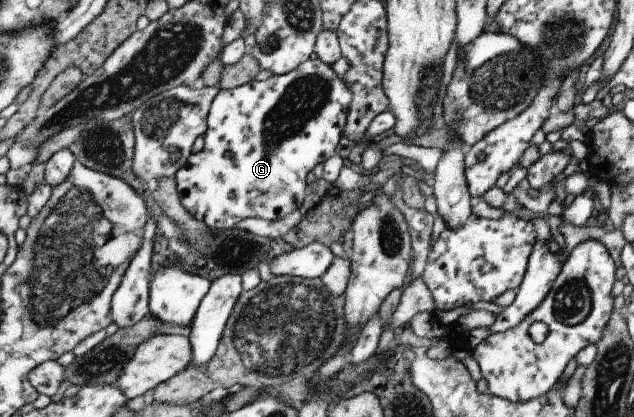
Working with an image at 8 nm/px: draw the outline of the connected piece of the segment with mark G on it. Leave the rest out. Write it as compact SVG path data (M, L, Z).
M309 58L299 63L293 70L282 75L272 74L265 80L252 80L244 85L216 92L212 99L207 113L207 128L203 133L203 147L199 152L191 153L186 163L175 171L174 181L175 188L178 192L178 199L181 206L186 209L189 214L206 224L207 227L214 231L226 231L234 228L234 224L238 220L250 217L258 217L263 220L276 220L278 217L283 218L294 210L297 210L304 195L304 187L306 184L306 173L310 171L314 165L324 163L334 153L334 147L340 139L342 126L345 124L348 106L351 100L351 93L346 84L338 78L329 65L323 64L318 58L310 60Z

